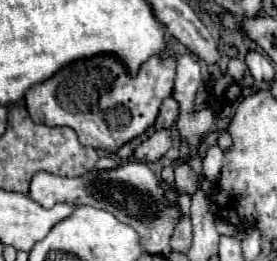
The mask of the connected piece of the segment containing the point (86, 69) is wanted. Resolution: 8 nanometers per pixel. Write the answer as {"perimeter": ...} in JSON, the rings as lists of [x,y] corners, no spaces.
{"perimeter":[[[98,54],[82,60],[74,60],[60,68],[52,78],[32,86],[26,92],[26,106],[34,122],[48,126],[68,126],[78,134],[78,140],[84,146],[102,148],[106,152],[114,152],[122,144],[130,142],[136,136],[142,136],[154,122],[164,98],[172,94],[176,76],[176,56],[150,56],[138,70],[136,76],[130,76],[124,62],[116,54]]]}

